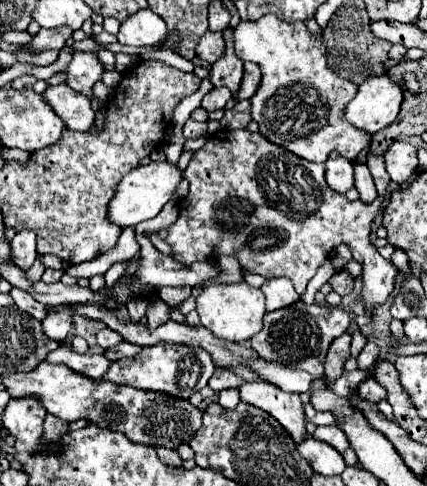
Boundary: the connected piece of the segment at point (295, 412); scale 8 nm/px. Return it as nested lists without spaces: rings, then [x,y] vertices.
[[[267,381],[243,383],[239,387],[239,393],[241,393],[241,401],[255,405],[267,411],[271,417],[275,417],[287,429],[287,433],[293,437],[297,445],[307,437],[303,403],[297,393],[287,393]]]

